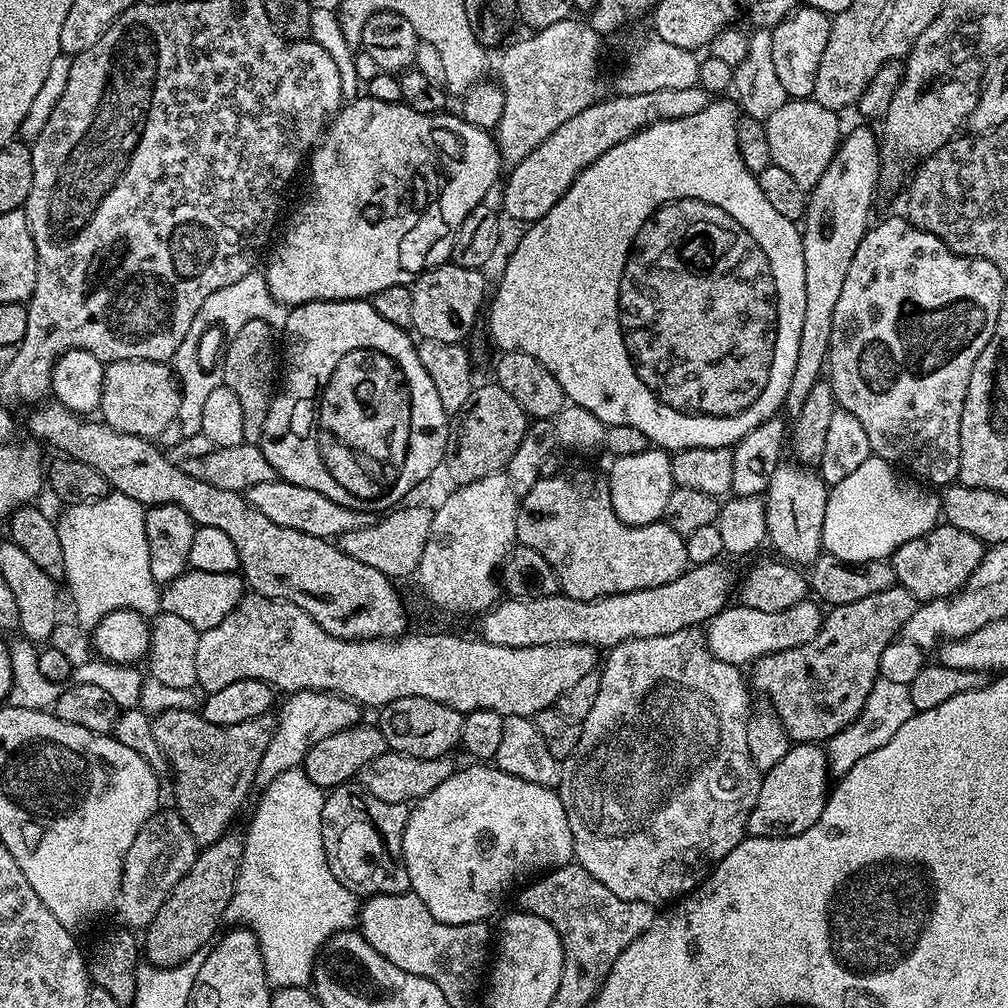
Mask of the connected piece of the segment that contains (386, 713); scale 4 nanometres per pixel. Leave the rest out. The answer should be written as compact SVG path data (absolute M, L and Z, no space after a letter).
M398 698L379 709L378 726L386 738L389 749L414 758L438 758L449 755L462 738L462 722L465 713L454 710L442 702L430 698Z

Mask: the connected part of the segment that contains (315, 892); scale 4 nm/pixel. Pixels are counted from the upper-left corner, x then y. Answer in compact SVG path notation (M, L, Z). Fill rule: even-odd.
M299 767L278 774L278 778L274 778L274 782L270 782L259 795L256 813L244 836L244 853L227 919L255 934L264 973L273 989L302 988L312 984L312 971L316 969L316 961L328 939L335 932L351 929L357 923L358 897L334 878L334 870L330 870L326 862L326 850L322 846L325 789L310 782L303 767Z

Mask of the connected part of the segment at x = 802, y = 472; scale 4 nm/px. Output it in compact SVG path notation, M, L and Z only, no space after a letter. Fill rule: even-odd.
M781 462L770 478L765 503L768 540L785 561L796 566L808 566L815 563L822 550L821 528L830 488L819 471L796 462L791 463Z

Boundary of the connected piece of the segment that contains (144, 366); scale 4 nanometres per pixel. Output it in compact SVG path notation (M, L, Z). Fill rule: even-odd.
M113 360L104 369L101 402L98 409L103 423L122 434L134 434L145 438L159 437L174 422L178 414L180 401L180 386L173 369L167 363L159 360Z

